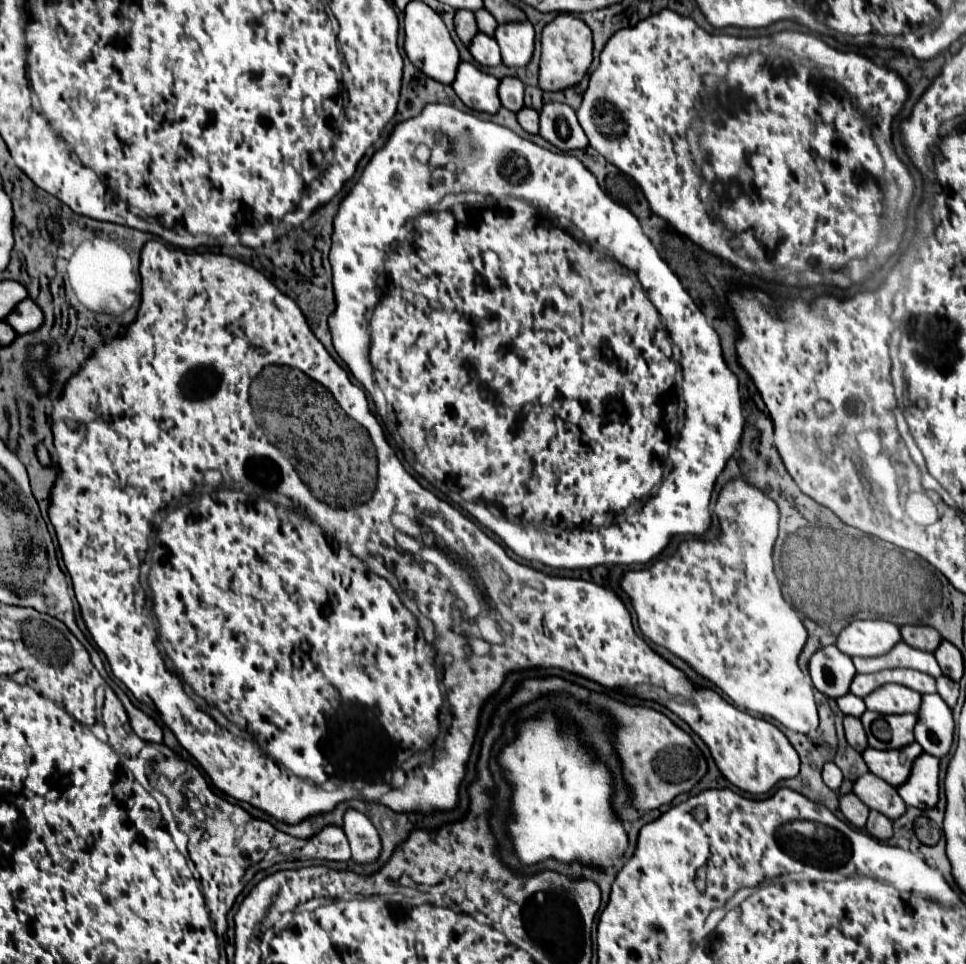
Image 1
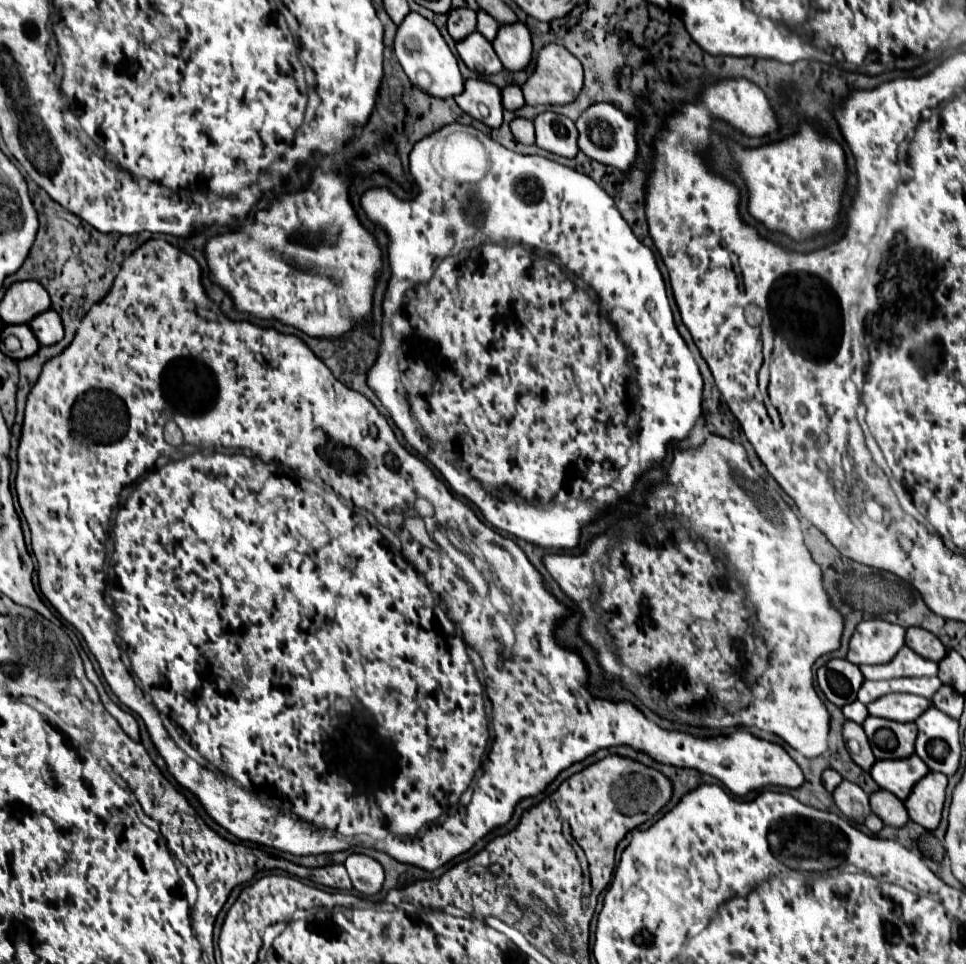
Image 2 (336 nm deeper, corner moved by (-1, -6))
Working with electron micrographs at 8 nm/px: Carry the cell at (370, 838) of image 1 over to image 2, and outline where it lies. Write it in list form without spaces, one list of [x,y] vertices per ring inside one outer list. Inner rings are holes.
[[[351,854],[345,862],[353,888],[365,896],[377,894],[383,886],[383,866],[365,854]]]

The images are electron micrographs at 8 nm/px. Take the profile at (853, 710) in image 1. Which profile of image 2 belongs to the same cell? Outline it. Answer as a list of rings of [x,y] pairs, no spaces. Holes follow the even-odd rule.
[[[855,700],[855,702],[847,704],[847,706],[843,706],[843,714],[845,714],[847,720],[853,720],[853,722],[857,722],[857,724],[863,724],[865,718],[869,716],[865,704],[861,704],[859,700]]]

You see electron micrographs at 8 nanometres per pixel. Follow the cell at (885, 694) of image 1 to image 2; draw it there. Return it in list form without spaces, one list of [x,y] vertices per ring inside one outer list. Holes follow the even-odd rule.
[[[887,694],[867,706],[871,716],[895,720],[895,722],[913,722],[917,720],[927,708],[931,700],[915,694]]]

